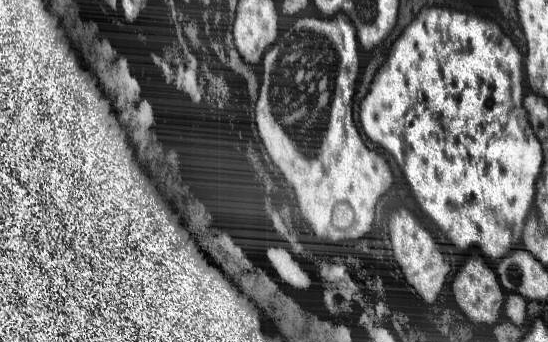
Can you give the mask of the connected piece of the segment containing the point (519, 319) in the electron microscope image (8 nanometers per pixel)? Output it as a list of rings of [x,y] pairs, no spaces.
[[[507,295],[505,301],[505,315],[515,323],[515,325],[523,325],[525,323],[525,309],[527,303],[521,295]]]

